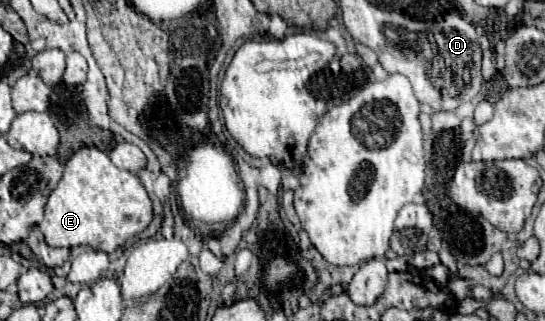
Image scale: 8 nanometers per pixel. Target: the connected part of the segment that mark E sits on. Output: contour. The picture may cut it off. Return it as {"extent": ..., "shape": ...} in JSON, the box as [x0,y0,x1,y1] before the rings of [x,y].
{"extent":[38,148,152,252],"shape":[[[80,148],[66,162],[64,176],[52,190],[44,220],[38,224],[48,246],[92,246],[94,250],[114,252],[128,238],[140,234],[152,222],[152,202],[140,178],[112,164],[98,148]]]}

